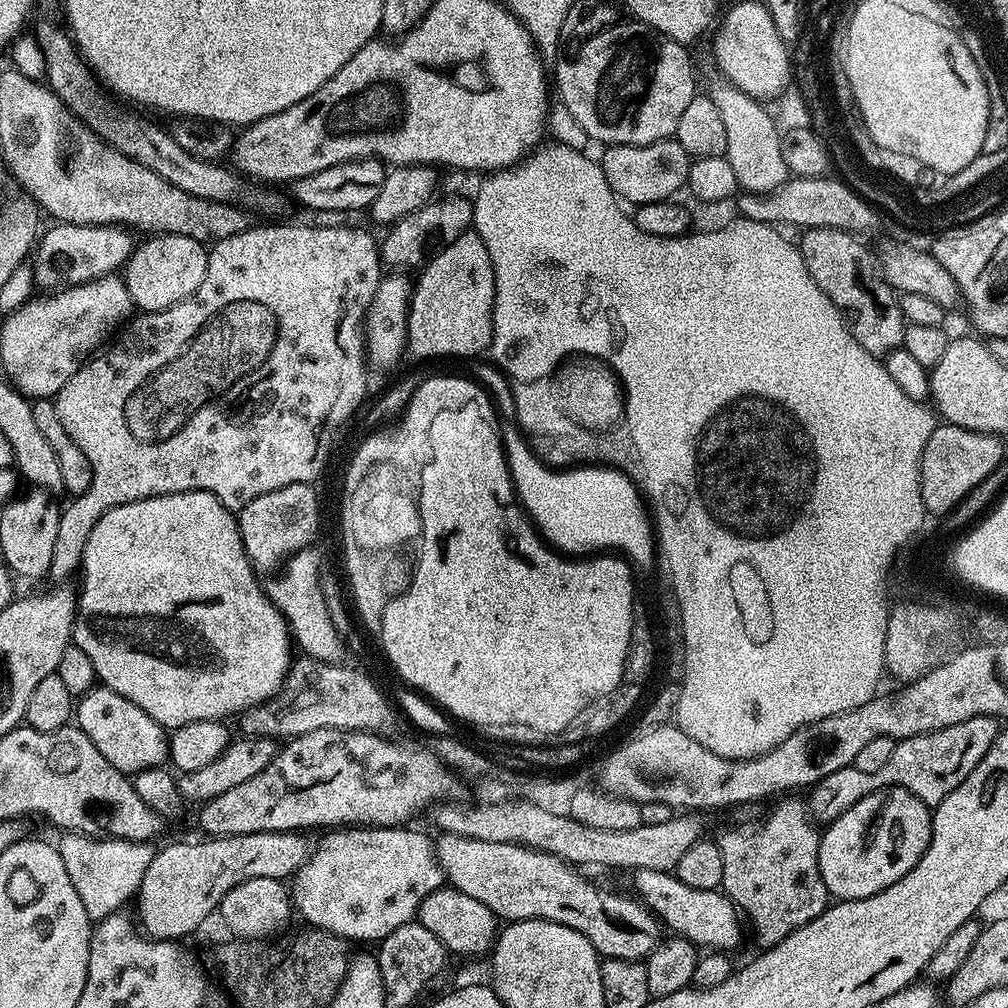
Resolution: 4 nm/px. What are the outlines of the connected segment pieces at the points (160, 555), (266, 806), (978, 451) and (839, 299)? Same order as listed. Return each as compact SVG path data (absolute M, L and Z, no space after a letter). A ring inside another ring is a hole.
M171 492L165 496L151 496L145 500L135 500L106 510L102 518L98 518L94 530L90 530L90 538L86 538L83 572L84 581L78 584L72 640L90 657L90 662L94 662L97 681L103 687L122 694L122 698L130 698L134 706L142 706L142 710L146 710L146 714L150 714L150 718L154 718L154 722L158 722L165 730L175 730L190 722L224 720L231 712L233 714L245 712L255 704L272 699L284 684L294 659L292 633L288 631L288 623L284 621L284 616L270 602L270 598L262 590L254 574L233 509L226 507L214 494Z
M337 728L310 730L310 734L291 737L262 774L254 774L254 778L234 786L234 790L226 790L226 794L199 805L200 828L204 831L201 833L214 837L308 830L304 828L328 830L333 826L394 828L407 825L412 812L431 809L445 798L459 797L456 795L460 792L460 780L434 754L423 746L415 748L388 739L392 738L379 732L347 732Z
M937 423L930 434L920 459L920 485L922 502L929 513L947 514L954 505L962 502L986 474L990 474L1005 459L1005 441L988 432L966 430L957 424Z
M809 228L803 233L804 236L798 240L798 247L802 258L806 262L806 270L810 270L810 278L818 282L822 294L834 302L834 306L844 319L844 324L850 330L854 342L866 350L866 354L883 358L896 348L901 347L904 342L905 319L900 309L900 301L896 289L890 287L880 273L877 257L863 244L863 239L857 238L853 233L843 232L837 228Z

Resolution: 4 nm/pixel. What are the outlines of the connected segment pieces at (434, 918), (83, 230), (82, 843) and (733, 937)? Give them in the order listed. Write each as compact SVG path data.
M442 886L429 894L420 903L415 919L426 926L426 930L430 930L438 942L442 942L444 949L456 956L487 957L498 935L498 917L482 906L478 898L470 898L470 894L462 894L462 890L451 886Z
M59 222L51 226L48 233L39 237L34 248L36 261L30 264L35 287L44 288L40 290L59 290L119 273L134 251L133 233L123 226Z
M64 832L58 840L60 857L66 865L66 874L70 874L70 882L74 882L74 890L78 890L78 898L82 898L89 921L99 922L110 914L121 911L124 903L131 901L140 891L140 883L146 874L146 866L150 866L154 855L151 843L142 840L113 840L99 836L83 836L81 832Z
M638 870L632 872L630 878L640 903L651 910L667 931L669 928L669 933L690 941L700 950L731 953L732 948L739 946L745 932L742 916L723 891L714 888L694 890L694 886L686 886L686 882L679 880L672 872L658 870Z

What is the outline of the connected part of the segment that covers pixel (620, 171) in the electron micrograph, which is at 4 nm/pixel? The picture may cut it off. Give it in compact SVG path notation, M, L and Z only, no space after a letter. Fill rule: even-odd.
M675 138L650 142L649 144L614 144L605 147L603 151L604 153L598 156L598 163L604 171L606 182L621 201L627 202L629 200L629 205L635 206L646 202L662 202L673 199L677 195L676 191L679 188L683 189L688 183L690 158Z

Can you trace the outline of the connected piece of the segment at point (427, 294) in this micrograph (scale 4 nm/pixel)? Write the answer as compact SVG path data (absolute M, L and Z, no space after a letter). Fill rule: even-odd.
M469 230L445 244L419 269L408 307L409 353L416 356L476 356L492 342L494 266L486 242Z

